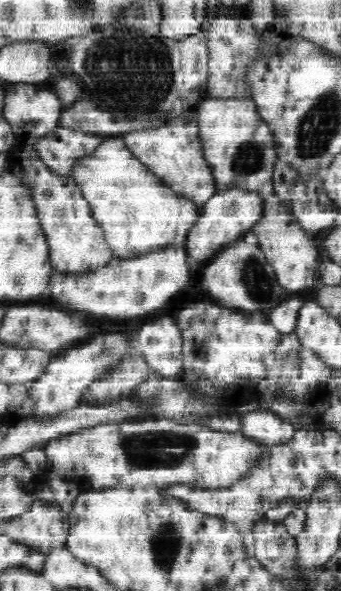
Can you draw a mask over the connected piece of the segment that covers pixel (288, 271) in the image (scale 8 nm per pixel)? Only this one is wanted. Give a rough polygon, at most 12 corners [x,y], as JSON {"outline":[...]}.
{"outline":[[275,199],[255,225],[289,291],[317,279],[315,241]]}

